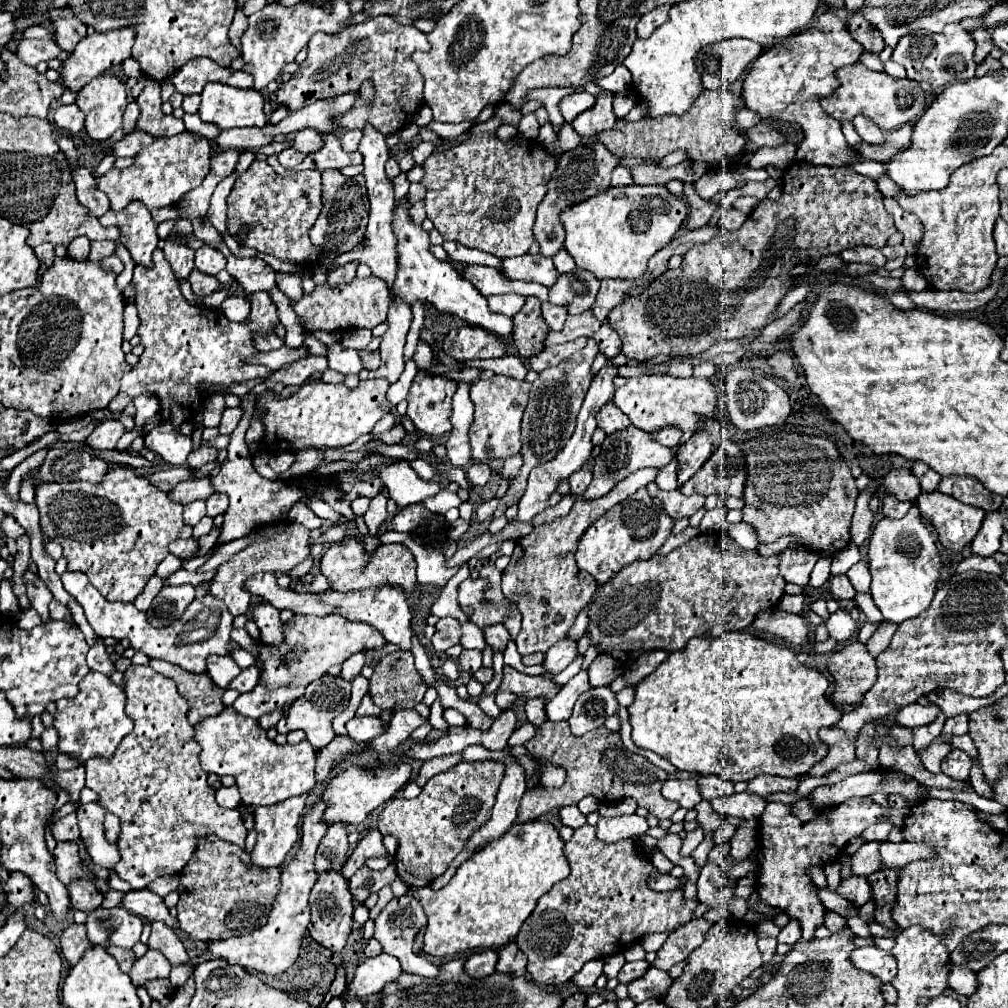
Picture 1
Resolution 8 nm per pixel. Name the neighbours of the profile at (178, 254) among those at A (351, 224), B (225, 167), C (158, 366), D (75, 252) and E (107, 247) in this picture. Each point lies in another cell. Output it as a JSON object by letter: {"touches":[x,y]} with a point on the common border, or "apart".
{"A":"apart","B":"apart","C":{"touches":[169,264]},"D":"apart","E":"apart"}

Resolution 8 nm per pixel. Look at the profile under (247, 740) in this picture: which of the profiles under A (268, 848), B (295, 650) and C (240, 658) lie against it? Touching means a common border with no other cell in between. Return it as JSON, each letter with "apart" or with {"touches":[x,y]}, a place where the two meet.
{"A":{"touches":[281,801]},"B":{"touches":[242,714]},"C":"apart"}

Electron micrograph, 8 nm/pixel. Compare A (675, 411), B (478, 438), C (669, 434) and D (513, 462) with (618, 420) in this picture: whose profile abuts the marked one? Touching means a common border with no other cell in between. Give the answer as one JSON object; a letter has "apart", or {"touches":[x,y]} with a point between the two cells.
{"A":{"touches":[622,411]},"B":"apart","C":"apart","D":"apart"}

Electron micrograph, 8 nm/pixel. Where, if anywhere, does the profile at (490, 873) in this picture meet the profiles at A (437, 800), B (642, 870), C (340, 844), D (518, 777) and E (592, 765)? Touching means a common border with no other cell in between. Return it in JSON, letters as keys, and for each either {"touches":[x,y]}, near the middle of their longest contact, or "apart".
{"A":{"touches":[419,887]},"B":{"touches":[549,889]},"C":"apart","D":{"touches":[501,837]},"E":{"touches":[526,821]}}

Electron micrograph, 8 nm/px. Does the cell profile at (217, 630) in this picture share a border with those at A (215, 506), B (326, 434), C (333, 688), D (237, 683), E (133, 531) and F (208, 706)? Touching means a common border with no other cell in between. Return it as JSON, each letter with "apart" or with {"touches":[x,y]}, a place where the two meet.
{"A":"apart","B":"apart","C":"apart","D":"apart","E":{"touches":[97,589]},"F":{"touches":[178,665]}}

